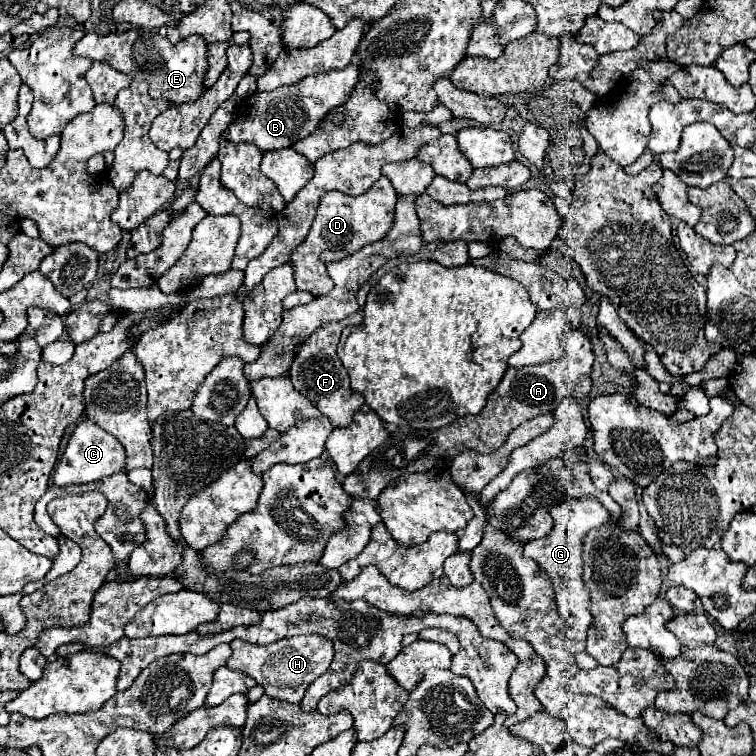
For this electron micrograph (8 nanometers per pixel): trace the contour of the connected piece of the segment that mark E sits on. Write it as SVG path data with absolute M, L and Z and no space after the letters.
M127 30L121 34L85 34L73 48L75 56L105 62L115 70L127 74L131 80L147 82L151 98L165 98L177 106L197 102L205 92L207 76L207 42L197 34L171 44L167 38L153 36L153 30Z

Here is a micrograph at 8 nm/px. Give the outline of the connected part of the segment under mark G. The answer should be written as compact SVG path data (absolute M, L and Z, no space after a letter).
M573 498L569 502L553 506L553 530L545 538L531 540L525 544L523 554L531 560L535 560L551 578L555 586L555 600L561 618L575 628L577 632L587 632L591 626L591 596L587 594L587 586L583 586L583 538L589 530L603 526L609 520L609 512L595 502L593 498Z

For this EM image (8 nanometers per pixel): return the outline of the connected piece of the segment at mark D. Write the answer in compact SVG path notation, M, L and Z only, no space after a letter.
M383 176L361 196L347 196L339 190L327 192L317 208L317 214L307 238L291 254L291 260L295 264L297 288L307 290L315 296L327 294L333 282L331 282L331 276L327 274L327 264L319 258L319 254L325 250L343 250L353 254L367 244L383 240L393 226L395 204L397 204L397 192L391 186L391 182Z

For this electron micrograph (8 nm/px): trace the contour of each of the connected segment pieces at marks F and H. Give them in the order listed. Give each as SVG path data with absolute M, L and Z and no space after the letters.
M363 310L343 318L341 322L331 322L331 324L327 324L327 328L315 330L307 338L307 342L299 348L299 352L297 352L295 360L293 360L293 366L291 366L291 382L293 382L295 390L301 392L305 398L309 398L331 420L331 424L335 424L339 428L349 426L351 420L353 420L353 414L359 412L361 406L365 404L363 396L349 388L347 370L343 368L341 360L335 354L341 330L347 324L361 324L361 322L363 322Z
M317 634L283 638L273 644L265 644L265 646L255 646L255 644L247 644L243 640L233 640L231 650L233 650L233 656L227 660L227 668L249 674L251 678L257 680L259 686L263 686L263 690L269 698L283 698L291 704L301 702L307 686L311 682L315 682L323 672L327 672L331 660L333 660L331 640L319 638Z

